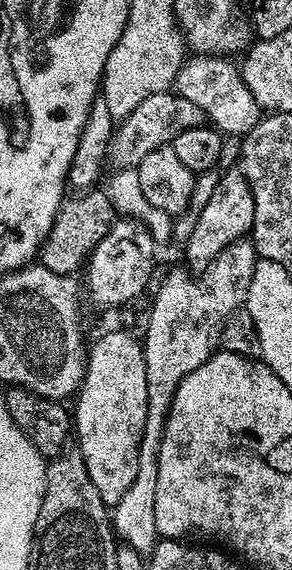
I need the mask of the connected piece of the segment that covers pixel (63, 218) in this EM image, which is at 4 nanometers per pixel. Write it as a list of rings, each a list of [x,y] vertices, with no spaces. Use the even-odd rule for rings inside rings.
[[[83,190],[71,195],[60,204],[53,226],[44,238],[37,257],[38,263],[44,268],[62,276],[78,273],[78,268],[80,271],[86,265],[91,259],[91,251],[101,242],[101,238],[105,238],[105,234],[109,234],[117,219],[115,205],[106,191]]]

